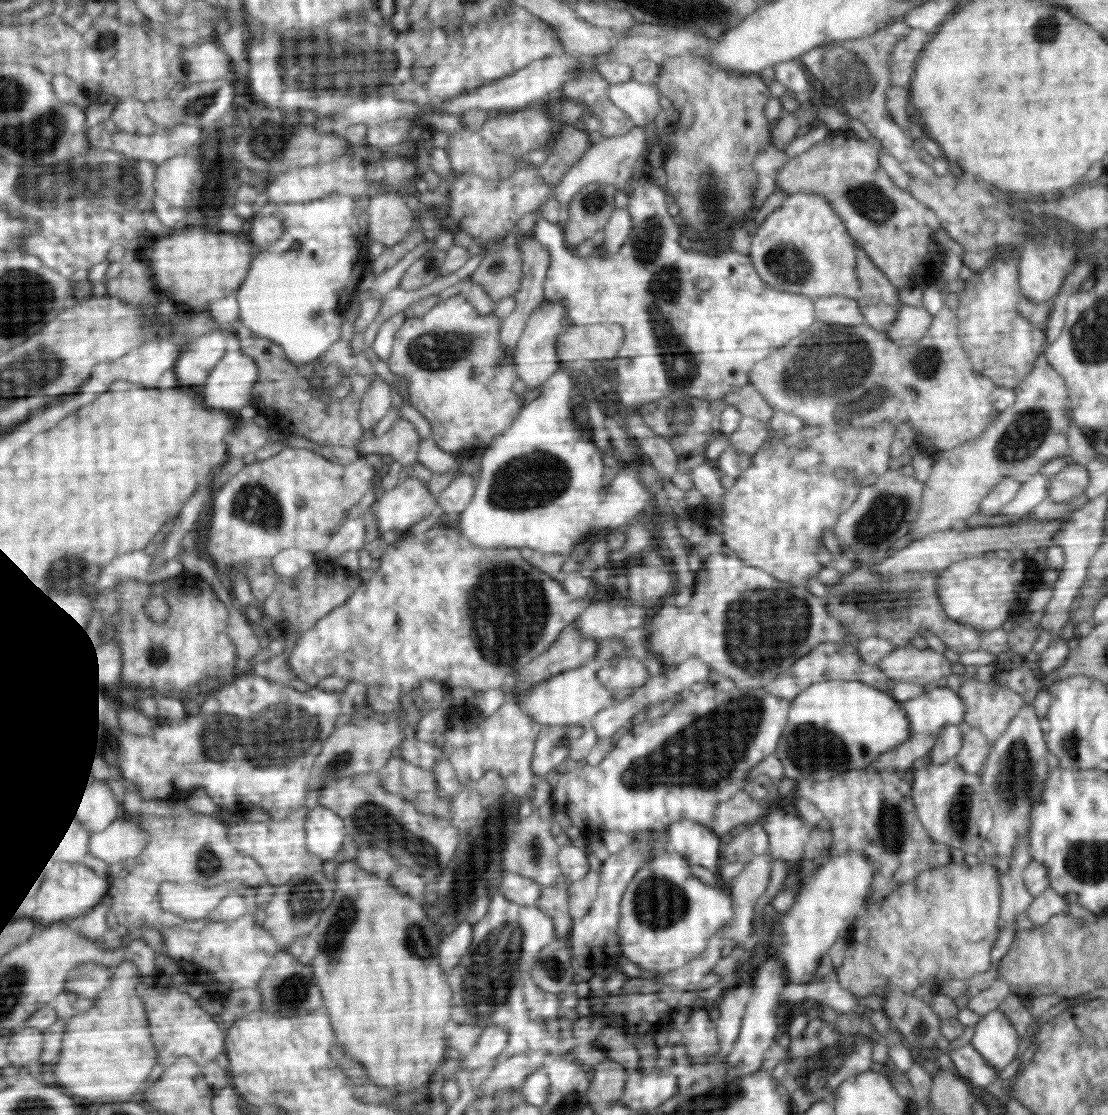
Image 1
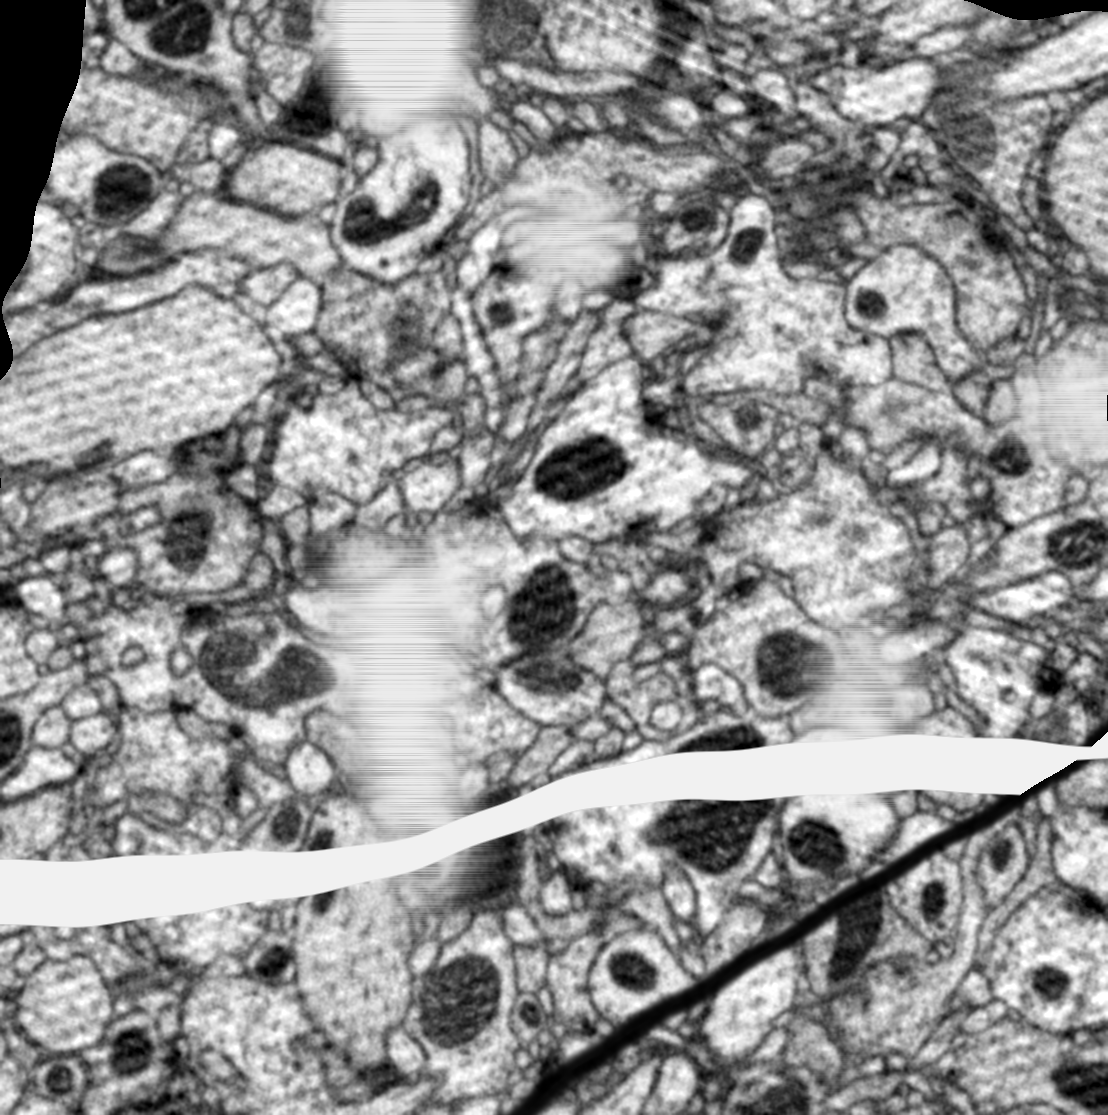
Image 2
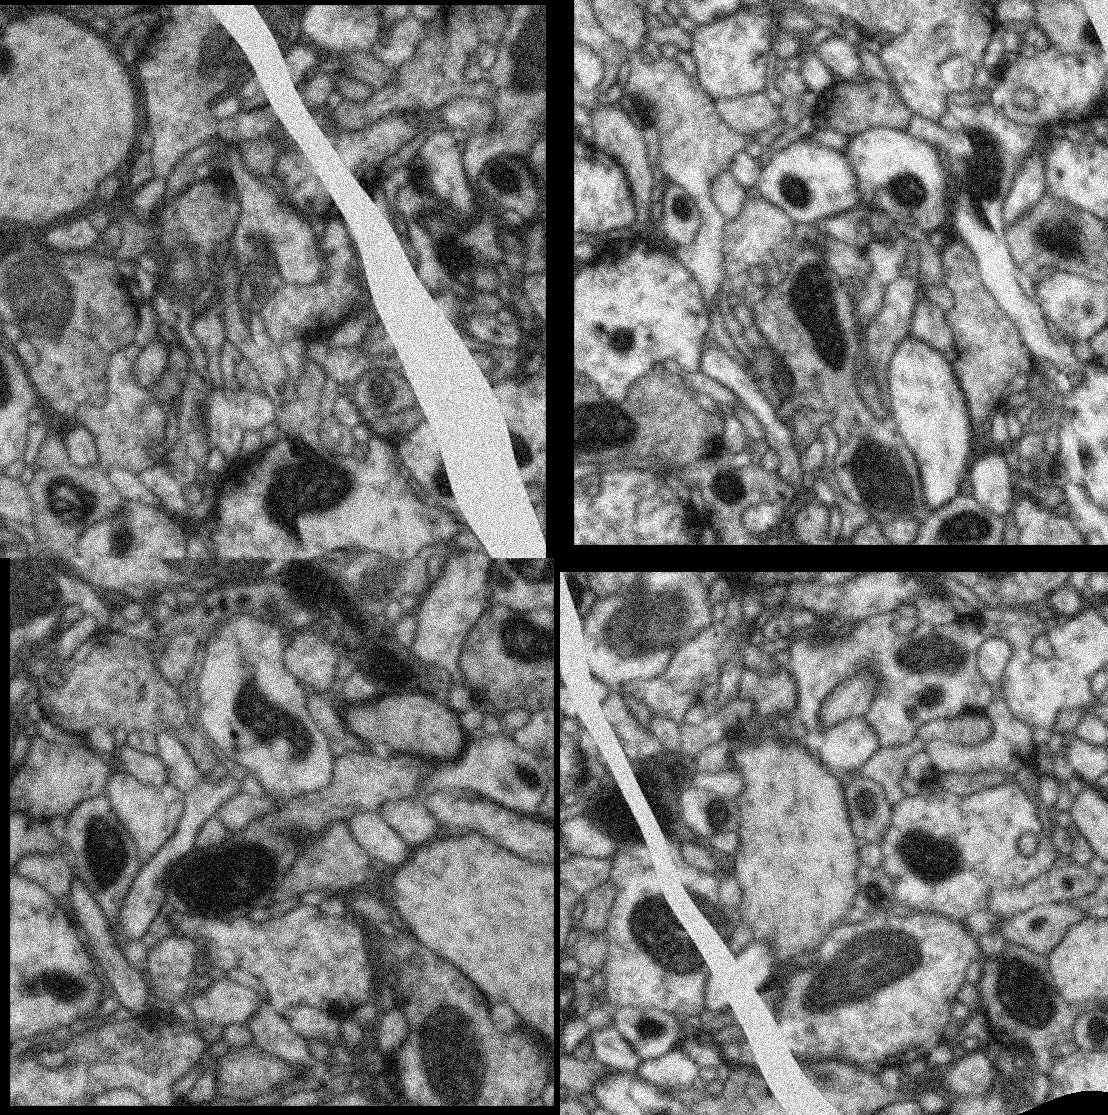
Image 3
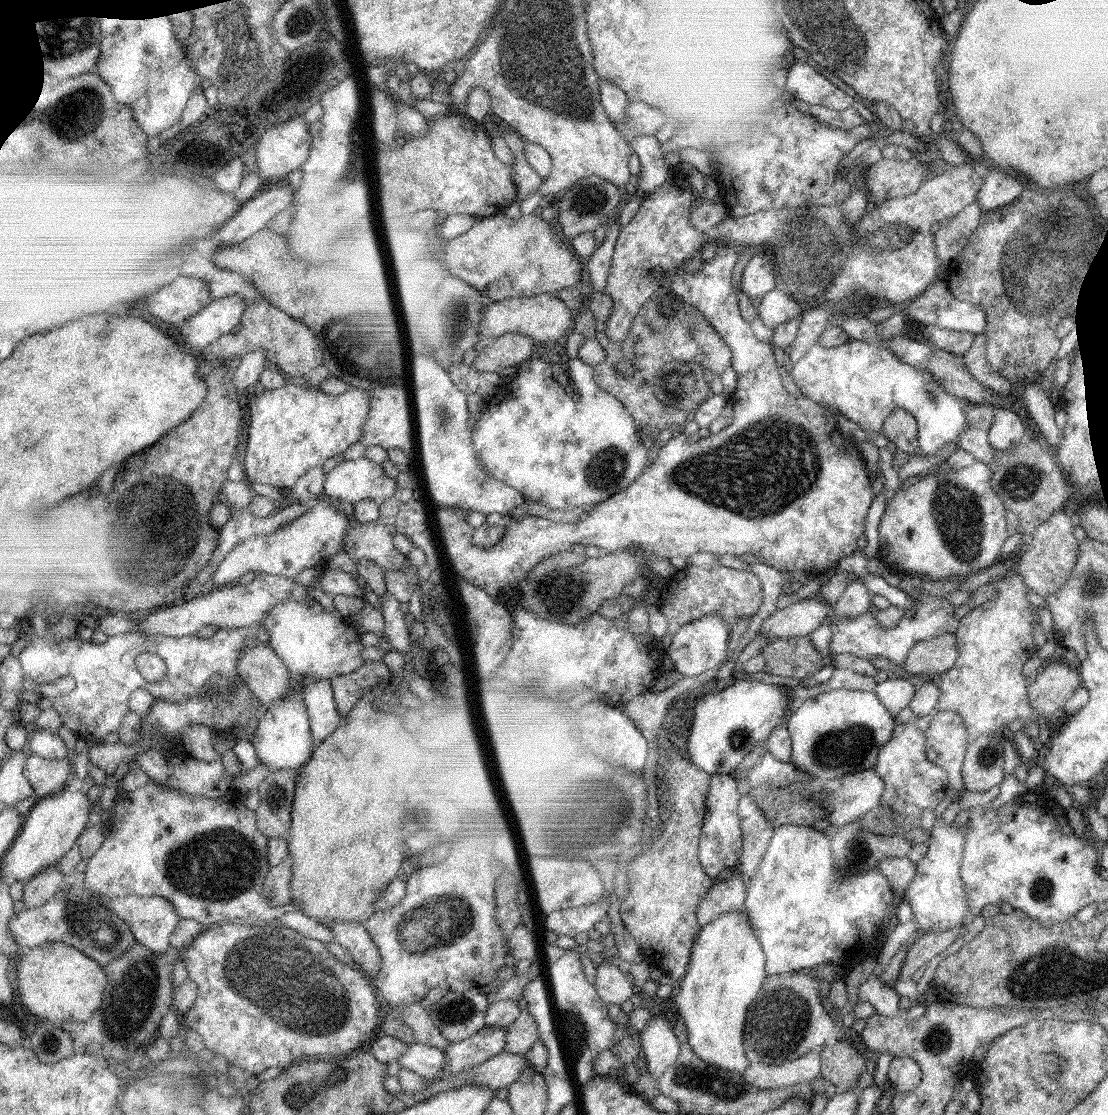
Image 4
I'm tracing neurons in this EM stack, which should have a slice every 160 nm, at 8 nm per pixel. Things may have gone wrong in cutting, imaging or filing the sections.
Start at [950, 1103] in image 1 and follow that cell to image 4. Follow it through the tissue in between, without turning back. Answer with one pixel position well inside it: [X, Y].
[839, 1065]

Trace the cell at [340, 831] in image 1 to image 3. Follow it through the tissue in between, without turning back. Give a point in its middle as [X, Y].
[849, 746]

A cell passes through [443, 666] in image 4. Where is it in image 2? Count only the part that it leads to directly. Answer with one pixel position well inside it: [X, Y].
[484, 724]

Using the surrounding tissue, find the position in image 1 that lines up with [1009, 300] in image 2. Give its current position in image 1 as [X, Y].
[910, 225]

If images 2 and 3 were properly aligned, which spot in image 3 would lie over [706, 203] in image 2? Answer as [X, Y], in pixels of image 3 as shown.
[491, 152]

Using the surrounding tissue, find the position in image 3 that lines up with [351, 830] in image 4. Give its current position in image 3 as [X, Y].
[783, 826]

